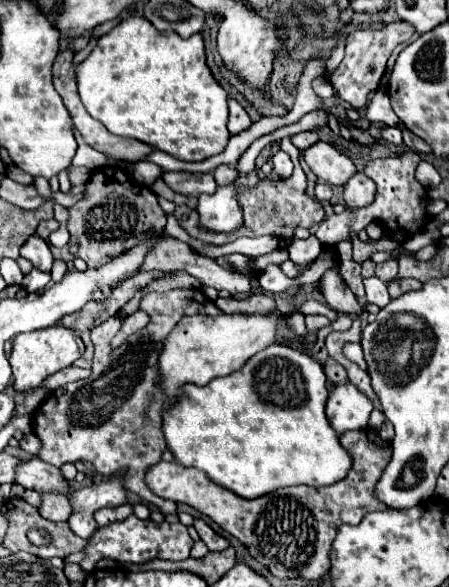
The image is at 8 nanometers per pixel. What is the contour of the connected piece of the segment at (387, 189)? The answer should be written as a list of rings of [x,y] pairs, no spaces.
[[[405,152],[399,158],[381,158],[381,160],[371,160],[365,166],[365,174],[377,184],[377,196],[375,202],[360,209],[345,210],[343,214],[333,214],[329,218],[325,218],[317,232],[315,238],[323,244],[323,246],[333,246],[339,240],[347,240],[349,238],[349,227],[356,227],[358,232],[364,229],[371,222],[379,222],[387,232],[401,232],[405,234],[405,238],[409,238],[411,234],[415,234],[417,230],[423,230],[427,212],[425,206],[429,202],[427,198],[427,190],[415,180],[415,168],[419,164],[419,154],[415,152]]]

